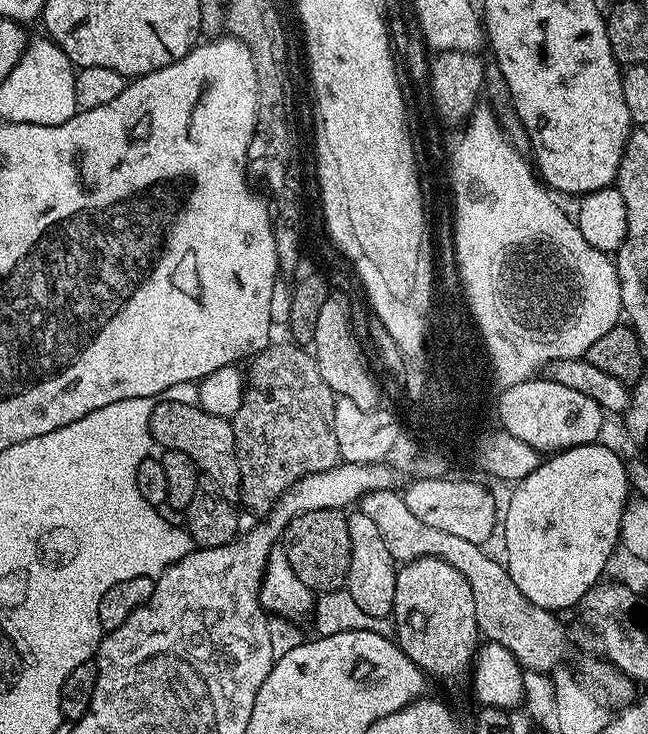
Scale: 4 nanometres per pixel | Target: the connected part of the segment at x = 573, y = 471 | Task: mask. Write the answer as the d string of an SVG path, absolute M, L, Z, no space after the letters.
M603 442L575 445L541 459L538 470L515 485L508 509L502 512L504 548L508 551L506 567L514 586L548 612L563 613L563 608L572 608L583 601L592 587L601 583L604 567L612 551L620 544L620 523L629 503L630 485L625 457L620 457Z

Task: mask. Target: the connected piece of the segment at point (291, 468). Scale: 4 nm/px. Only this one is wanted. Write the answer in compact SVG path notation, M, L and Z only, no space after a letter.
M272 342L264 351L256 353L251 361L252 369L246 372L246 387L241 405L230 417L240 467L239 503L245 504L256 518L267 516L280 501L280 497L303 476L330 470L341 463L338 438L334 438L330 415L334 393L328 389L326 382L322 382L315 355L307 347L295 342L287 343Z

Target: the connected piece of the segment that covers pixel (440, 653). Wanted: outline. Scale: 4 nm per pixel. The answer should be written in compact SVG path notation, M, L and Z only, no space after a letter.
M420 556L417 560L407 561L397 571L391 619L394 621L394 632L396 628L396 643L429 677L460 676L471 669L482 640L474 614L474 593L470 591L470 582L466 582L466 578L462 578L462 574L458 574L458 570L445 560Z

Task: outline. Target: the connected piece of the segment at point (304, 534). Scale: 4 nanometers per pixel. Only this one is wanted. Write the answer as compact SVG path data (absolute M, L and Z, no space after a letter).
M339 508L307 511L284 528L282 547L296 576L316 594L345 587L349 572L350 540L348 516Z

